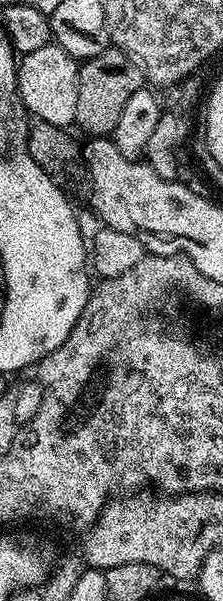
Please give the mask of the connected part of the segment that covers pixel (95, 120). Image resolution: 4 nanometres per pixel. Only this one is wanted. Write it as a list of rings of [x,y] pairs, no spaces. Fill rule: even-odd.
[[[113,46],[104,49],[96,58],[83,60],[78,65],[78,85],[76,86],[76,118],[74,124],[82,127],[87,137],[109,137],[120,122],[128,98],[144,86],[144,73],[139,64],[127,52]]]

